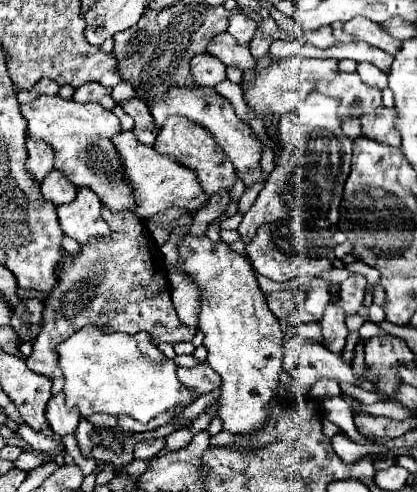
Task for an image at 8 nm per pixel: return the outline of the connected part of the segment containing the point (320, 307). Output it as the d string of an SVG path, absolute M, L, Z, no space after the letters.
M314 282L314 284L310 286L310 290L308 290L308 302L304 304L304 308L320 322L326 304L328 304L328 290L326 290L326 284Z

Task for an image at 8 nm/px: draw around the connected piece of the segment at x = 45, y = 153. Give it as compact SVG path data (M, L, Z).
M26 138L28 146L28 168L32 170L36 180L42 180L54 168L54 150L46 142L38 142L34 138Z

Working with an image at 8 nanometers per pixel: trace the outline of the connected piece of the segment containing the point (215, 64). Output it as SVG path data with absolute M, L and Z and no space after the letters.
M198 54L190 60L190 74L198 86L216 86L218 82L226 80L224 70L226 66L208 54Z

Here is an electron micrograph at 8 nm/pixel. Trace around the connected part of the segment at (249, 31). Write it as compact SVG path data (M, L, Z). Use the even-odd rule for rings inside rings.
M232 12L228 32L236 38L236 42L238 42L238 44L248 44L248 42L254 38L256 22L254 22L254 20L250 20L250 18L248 18L248 16L244 16L244 14Z

